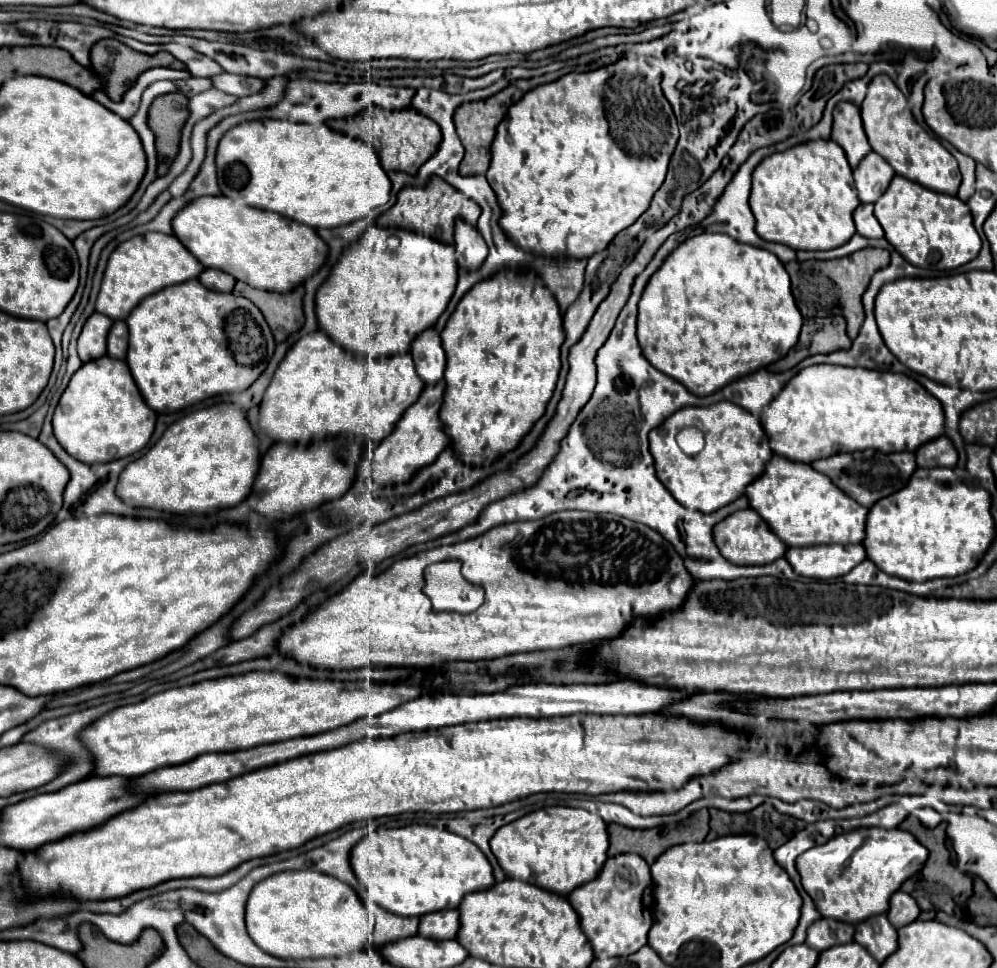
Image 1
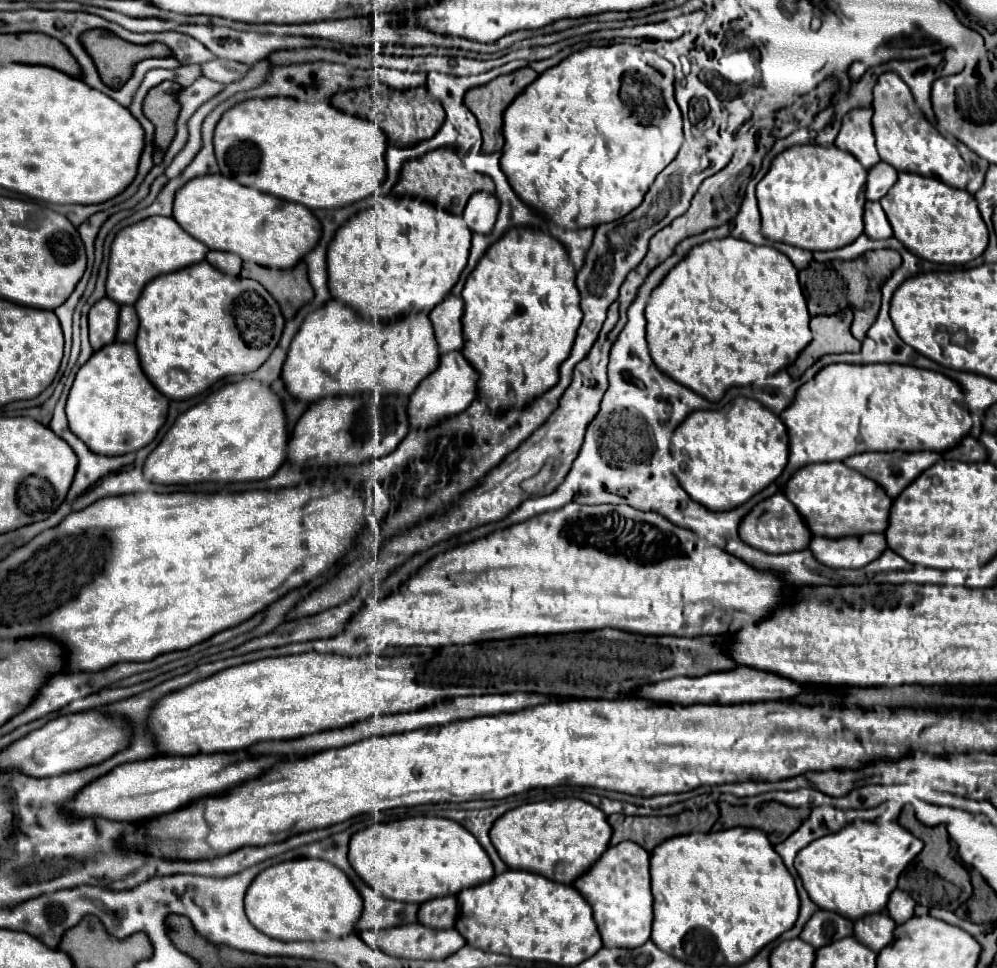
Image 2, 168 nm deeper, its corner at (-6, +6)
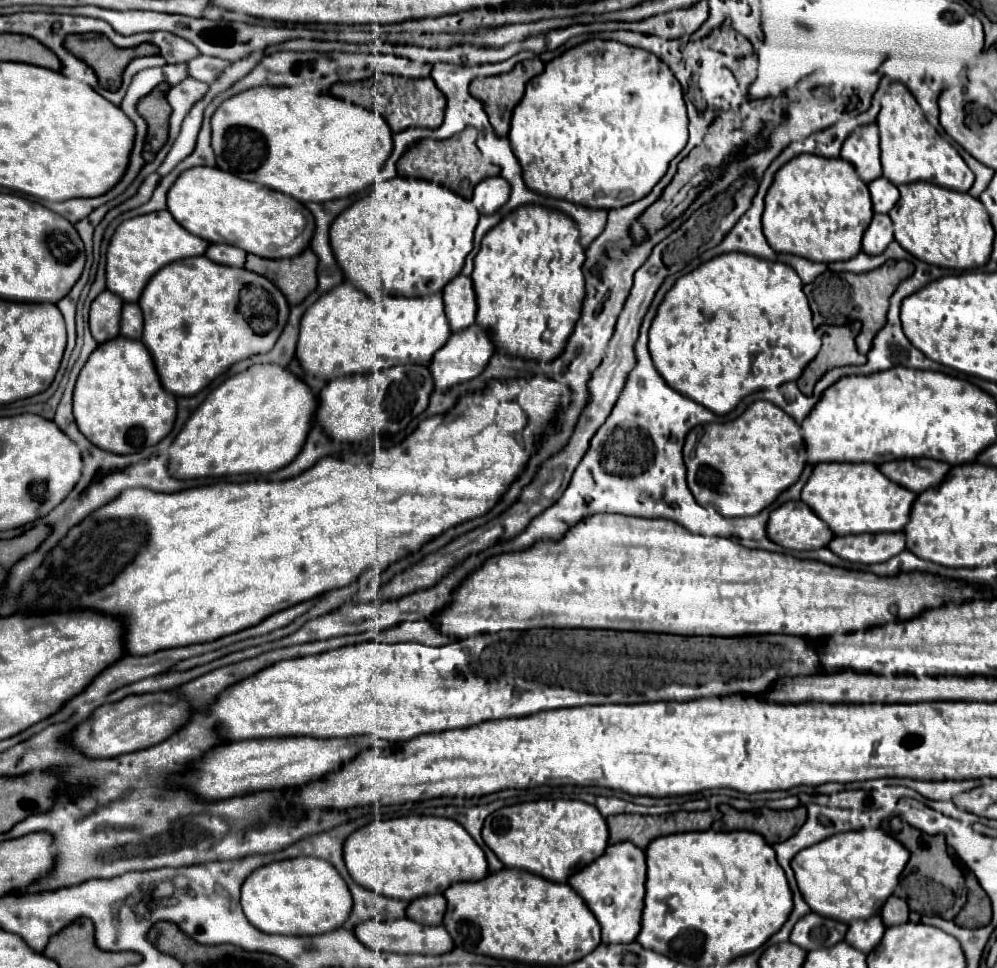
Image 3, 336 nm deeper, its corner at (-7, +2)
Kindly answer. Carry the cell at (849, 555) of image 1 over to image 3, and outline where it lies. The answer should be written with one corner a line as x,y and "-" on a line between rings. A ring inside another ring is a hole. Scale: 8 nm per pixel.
862,533
862,537
834,537
828,549
840,559
860,565
884,563
904,551
904,533

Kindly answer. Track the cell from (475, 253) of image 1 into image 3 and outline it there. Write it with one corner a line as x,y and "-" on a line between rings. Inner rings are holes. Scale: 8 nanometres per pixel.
490,177
474,187
472,203
480,215
494,215
508,201
508,195
510,185
502,177

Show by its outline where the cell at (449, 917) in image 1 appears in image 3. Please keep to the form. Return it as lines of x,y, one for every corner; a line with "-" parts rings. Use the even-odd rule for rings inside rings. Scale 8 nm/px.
422,897
422,901
412,901
406,917
422,925
442,925
446,915
446,899
442,897

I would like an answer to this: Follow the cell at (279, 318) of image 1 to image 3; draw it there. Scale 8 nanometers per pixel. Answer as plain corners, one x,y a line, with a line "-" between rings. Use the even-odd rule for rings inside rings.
306,249
298,257
278,261
248,255
244,267
252,273
266,275
288,297
290,305
298,305
316,289
316,263
316,255

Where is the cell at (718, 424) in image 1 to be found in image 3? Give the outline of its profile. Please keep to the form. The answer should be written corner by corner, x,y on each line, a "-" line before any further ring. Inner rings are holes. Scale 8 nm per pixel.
754,401
734,421
694,427
684,443
684,465
688,471
688,487
698,505
714,509
724,517
748,517
760,513
784,489
798,481
806,465
806,447
800,435
800,425
794,423
792,417
768,401

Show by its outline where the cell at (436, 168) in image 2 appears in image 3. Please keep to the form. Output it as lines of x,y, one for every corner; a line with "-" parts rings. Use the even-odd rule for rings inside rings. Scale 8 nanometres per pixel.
464,129
462,133
458,133
456,137
450,137
446,141
420,141
418,145
410,147
396,163
398,175
400,177
410,177
410,179
424,179
424,181
432,181
438,183
450,191
454,191
456,195
470,199
472,197
472,189
488,179
498,175
498,167
480,161
482,155
478,153
476,147
476,133
474,129

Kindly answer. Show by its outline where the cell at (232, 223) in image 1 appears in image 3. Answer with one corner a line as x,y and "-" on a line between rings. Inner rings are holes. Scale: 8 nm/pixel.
198,167
182,173
178,183
168,193
168,211
192,235
202,237
208,243
230,243
264,259
290,259
300,255
308,249
316,229
312,213
302,203
286,197
284,193
274,193
258,183
242,181
218,167

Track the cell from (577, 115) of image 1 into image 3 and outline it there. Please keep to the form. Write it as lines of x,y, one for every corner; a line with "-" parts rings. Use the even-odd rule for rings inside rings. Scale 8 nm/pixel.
592,39
592,41
586,41
586,43
566,51
564,55
552,59
546,65
546,69
542,71
542,75
534,77
534,81
530,81
526,85
526,93
512,113
512,125
510,125
508,139
510,139
510,147
516,155
516,159
520,161
522,179
524,179
524,183
530,191
542,193
542,195
554,197
554,199
572,201
572,203
588,207
588,209
604,209
604,211
620,209
620,207
626,207
634,201
646,197
646,193
650,193
650,189
666,175
668,163
686,147
688,117
686,117
686,105
684,105
684,99
682,99
682,87
680,87
678,79
674,77
674,73
670,71
670,67
664,61
660,61
656,55
652,55
644,49
636,49
636,47
616,43
616,41

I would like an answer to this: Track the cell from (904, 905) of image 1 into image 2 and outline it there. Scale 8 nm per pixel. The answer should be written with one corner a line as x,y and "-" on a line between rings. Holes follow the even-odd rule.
895,889
887,903
889,917
893,917
895,923
905,923
907,919
911,919
913,907
915,907
915,901
911,899
911,895
907,891
901,891
901,889

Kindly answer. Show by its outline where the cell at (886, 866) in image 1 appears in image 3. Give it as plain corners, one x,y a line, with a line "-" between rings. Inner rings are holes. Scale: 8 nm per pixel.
858,829
850,833
838,833
836,837
828,837
826,841
820,841
810,849
802,849
802,853
794,857
792,869
796,873
798,889
806,903
810,905
810,909
822,913
822,917
834,917
848,925
854,919
872,917
874,913
880,913
886,899
894,893
898,877
904,871
908,859
910,851
884,829

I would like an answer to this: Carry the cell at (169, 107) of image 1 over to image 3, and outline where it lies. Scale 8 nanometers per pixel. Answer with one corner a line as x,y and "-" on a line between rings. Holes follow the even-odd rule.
164,81
138,103
138,113
148,123
148,137
146,137
146,147
144,147
144,157
148,161
154,159
154,155
162,149
162,145
168,139
168,119
172,113
170,105
166,101
168,89
170,89
170,85

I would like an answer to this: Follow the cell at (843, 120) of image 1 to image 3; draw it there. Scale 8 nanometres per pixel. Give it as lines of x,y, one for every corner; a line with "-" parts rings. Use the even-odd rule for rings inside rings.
876,123
856,127
850,137
844,141
840,157
854,163
858,175
864,183
870,183
882,177
880,165
880,137

